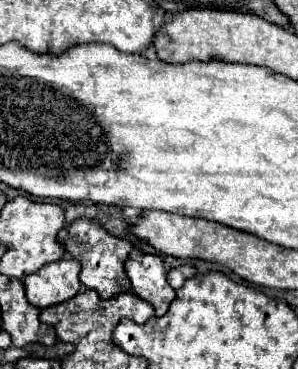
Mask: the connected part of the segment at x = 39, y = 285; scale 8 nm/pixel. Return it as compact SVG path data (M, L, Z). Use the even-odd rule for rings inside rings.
M62 257L50 265L44 265L40 271L24 279L26 299L38 309L68 301L80 289L78 273L80 263L72 257Z

